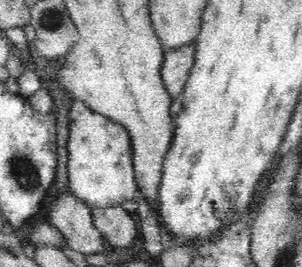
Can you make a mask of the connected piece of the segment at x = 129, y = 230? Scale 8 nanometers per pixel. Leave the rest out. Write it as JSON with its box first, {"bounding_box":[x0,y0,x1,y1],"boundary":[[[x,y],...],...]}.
{"bounding_box":[93,206,137,248],"boundary":[[[122,206],[96,209],[93,211],[93,220],[99,232],[106,238],[108,248],[133,247],[133,242],[137,238],[137,226],[128,210]]]}

